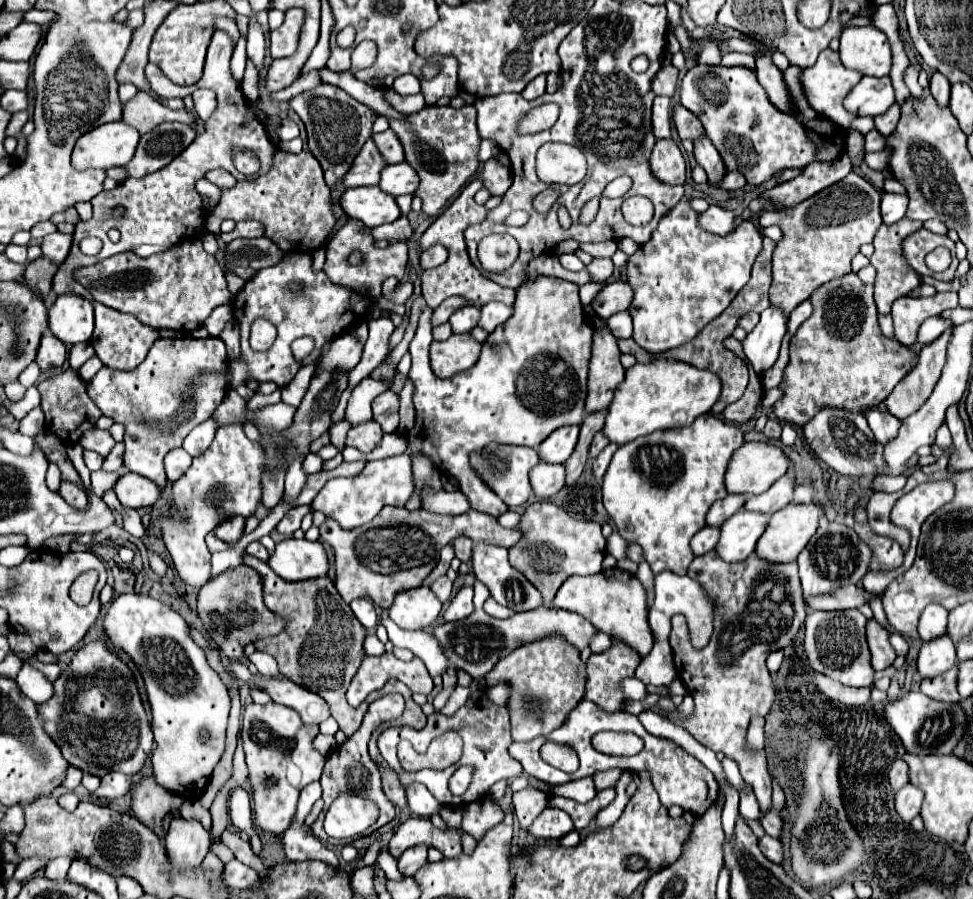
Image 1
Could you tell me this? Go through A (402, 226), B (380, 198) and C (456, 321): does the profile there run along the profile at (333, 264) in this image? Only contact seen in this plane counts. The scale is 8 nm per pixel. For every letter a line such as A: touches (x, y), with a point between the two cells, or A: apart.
A: touches (370, 233)
B: touches (359, 220)
C: apart

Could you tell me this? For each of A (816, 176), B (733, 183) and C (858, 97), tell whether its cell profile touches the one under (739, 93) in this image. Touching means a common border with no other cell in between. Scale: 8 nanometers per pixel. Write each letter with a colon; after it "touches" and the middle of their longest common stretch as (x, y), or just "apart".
A: touches (807, 164)
B: touches (740, 173)
C: apart

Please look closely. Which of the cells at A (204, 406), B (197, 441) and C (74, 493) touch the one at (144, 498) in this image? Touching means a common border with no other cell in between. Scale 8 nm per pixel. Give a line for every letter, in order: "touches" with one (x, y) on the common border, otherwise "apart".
A: touches (144, 477)
B: apart
C: apart

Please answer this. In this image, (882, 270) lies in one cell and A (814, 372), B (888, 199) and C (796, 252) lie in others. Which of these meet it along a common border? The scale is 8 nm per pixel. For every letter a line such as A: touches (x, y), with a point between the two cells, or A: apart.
A: touches (874, 299)
B: touches (894, 222)
C: touches (875, 233)

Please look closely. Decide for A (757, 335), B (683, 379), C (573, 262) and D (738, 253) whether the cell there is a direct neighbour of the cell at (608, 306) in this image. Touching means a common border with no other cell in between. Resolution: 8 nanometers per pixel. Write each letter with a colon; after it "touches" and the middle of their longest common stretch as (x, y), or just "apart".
A: apart
B: apart
C: apart
D: touches (632, 294)

